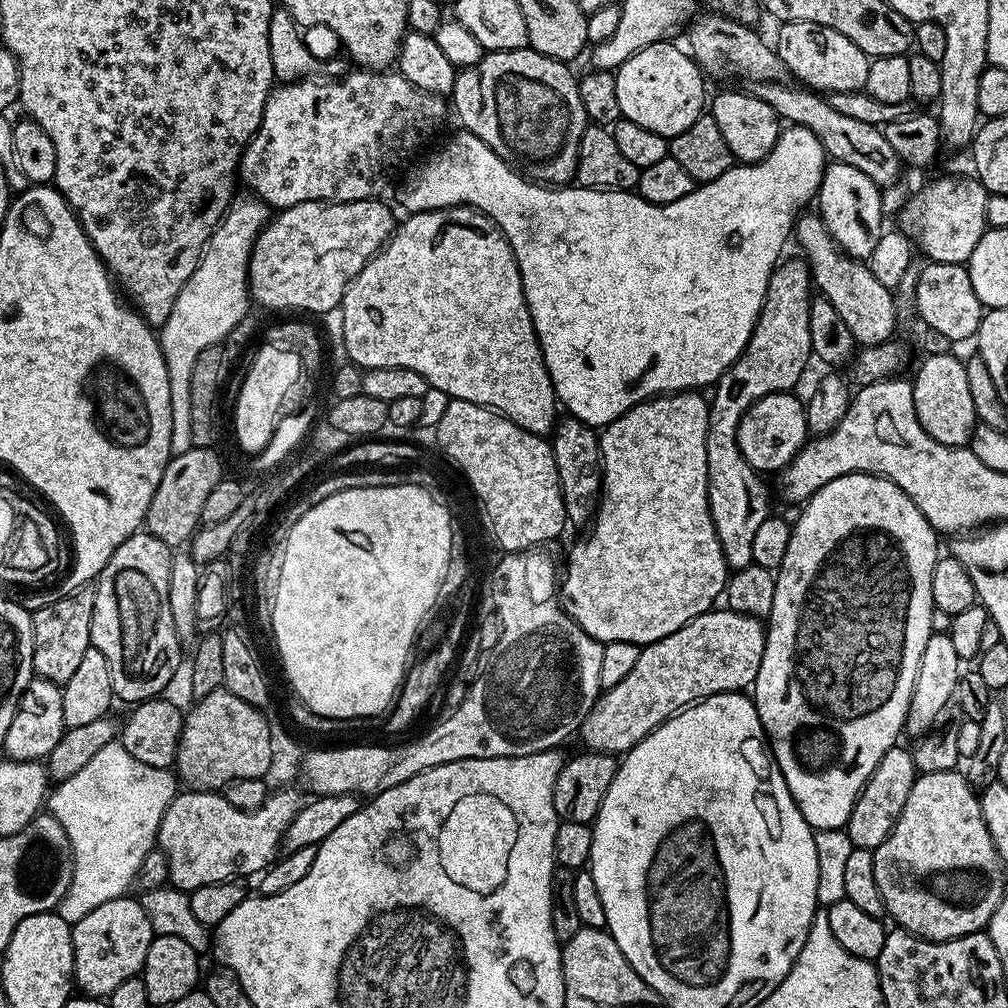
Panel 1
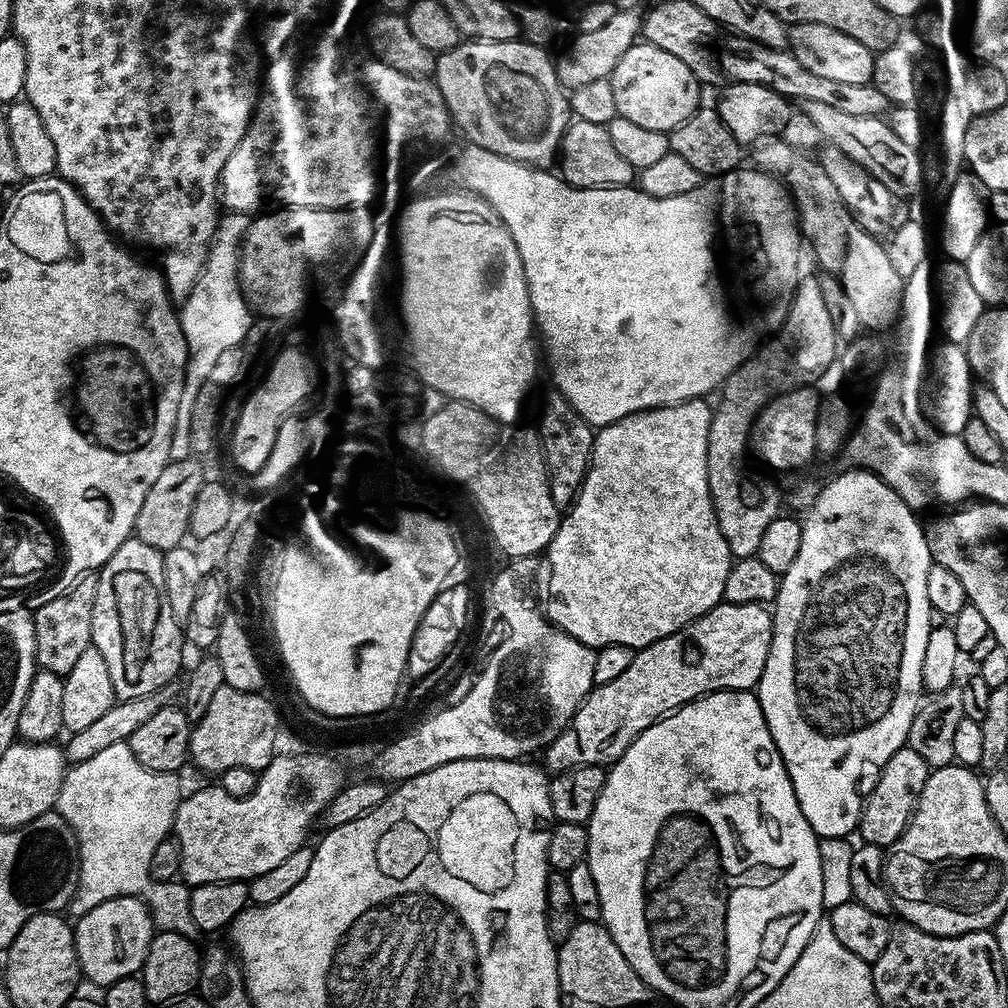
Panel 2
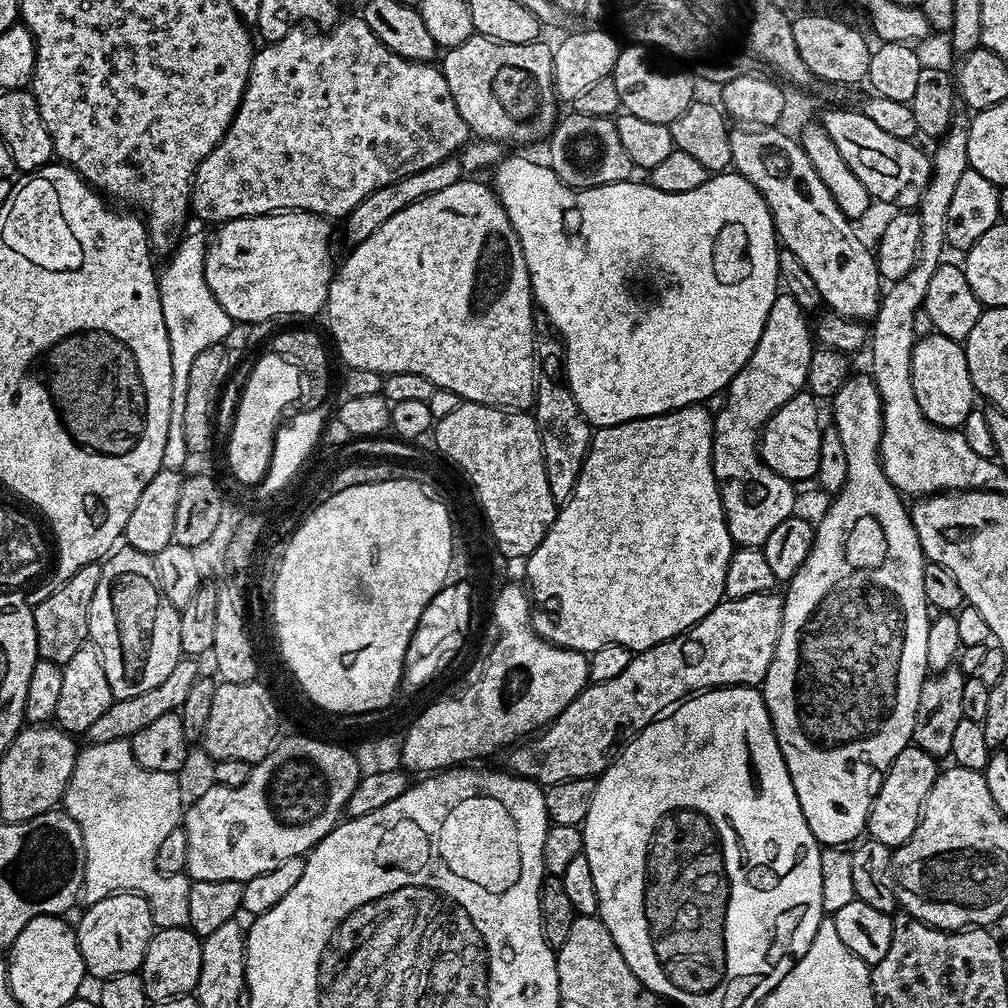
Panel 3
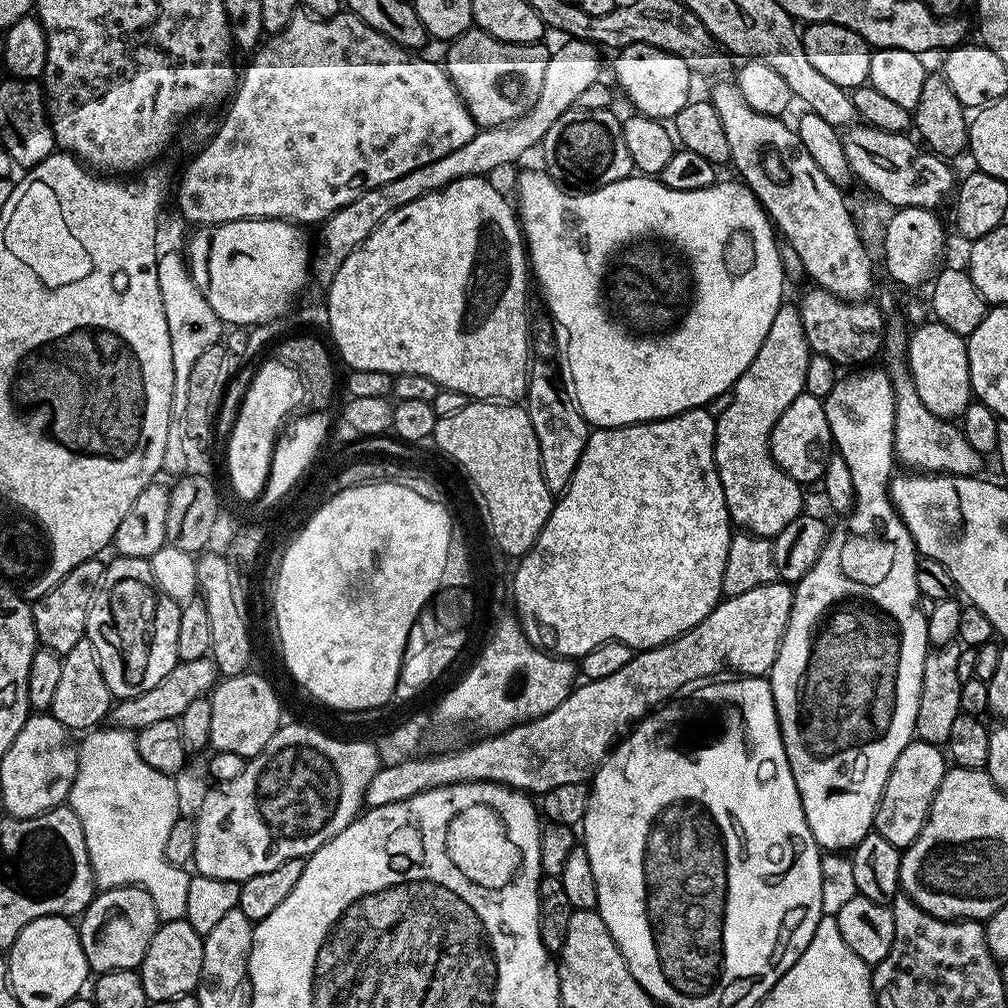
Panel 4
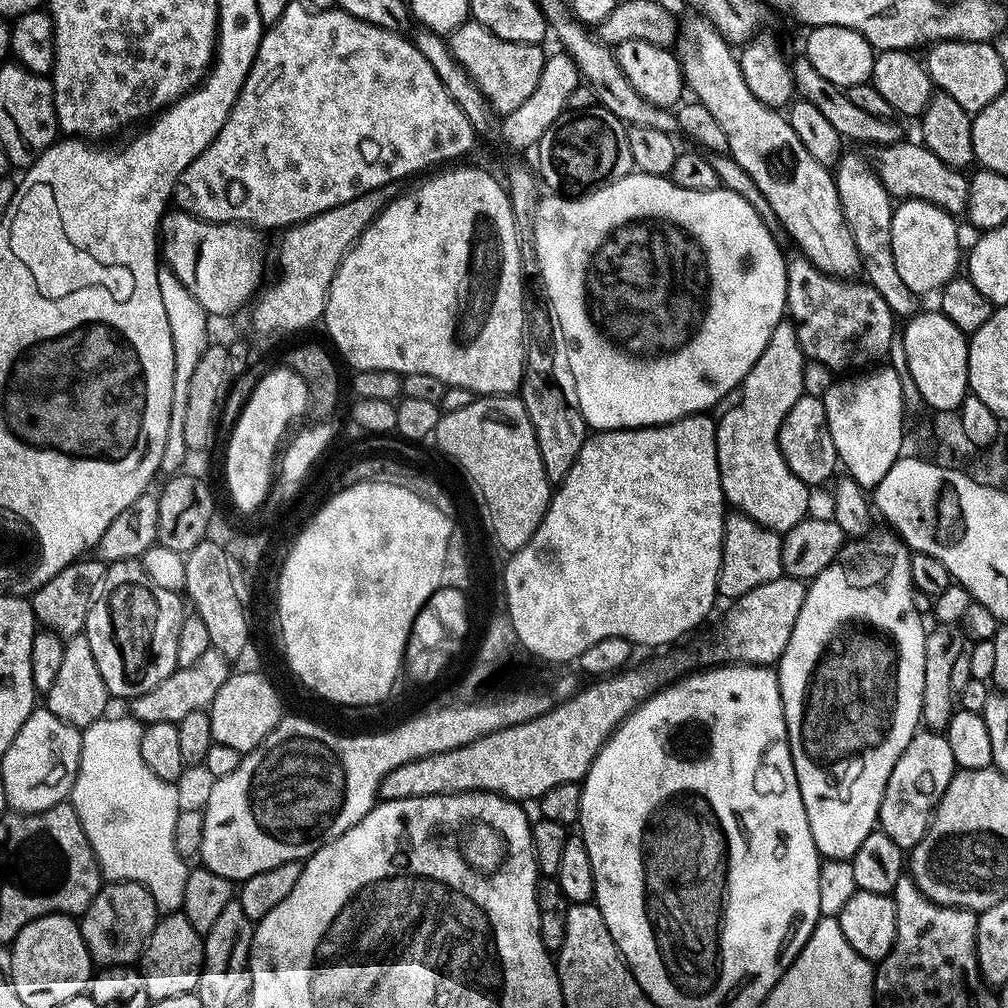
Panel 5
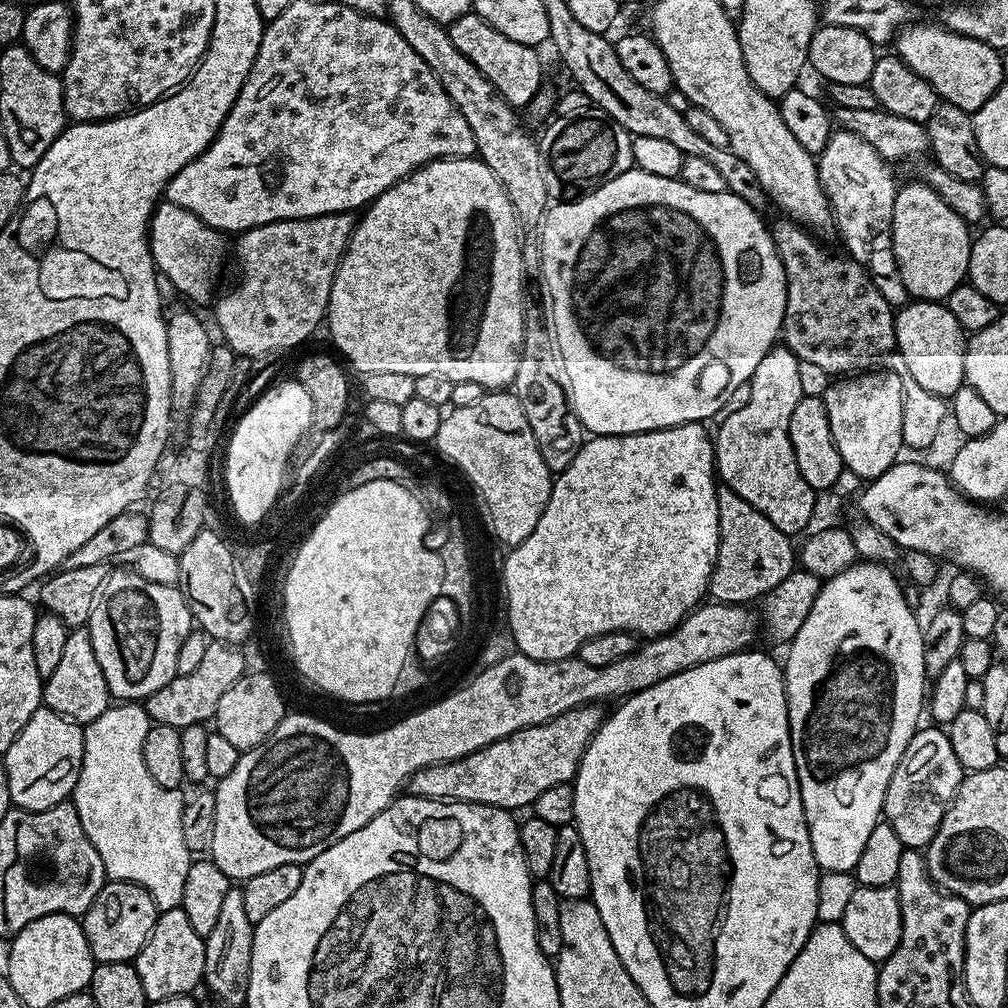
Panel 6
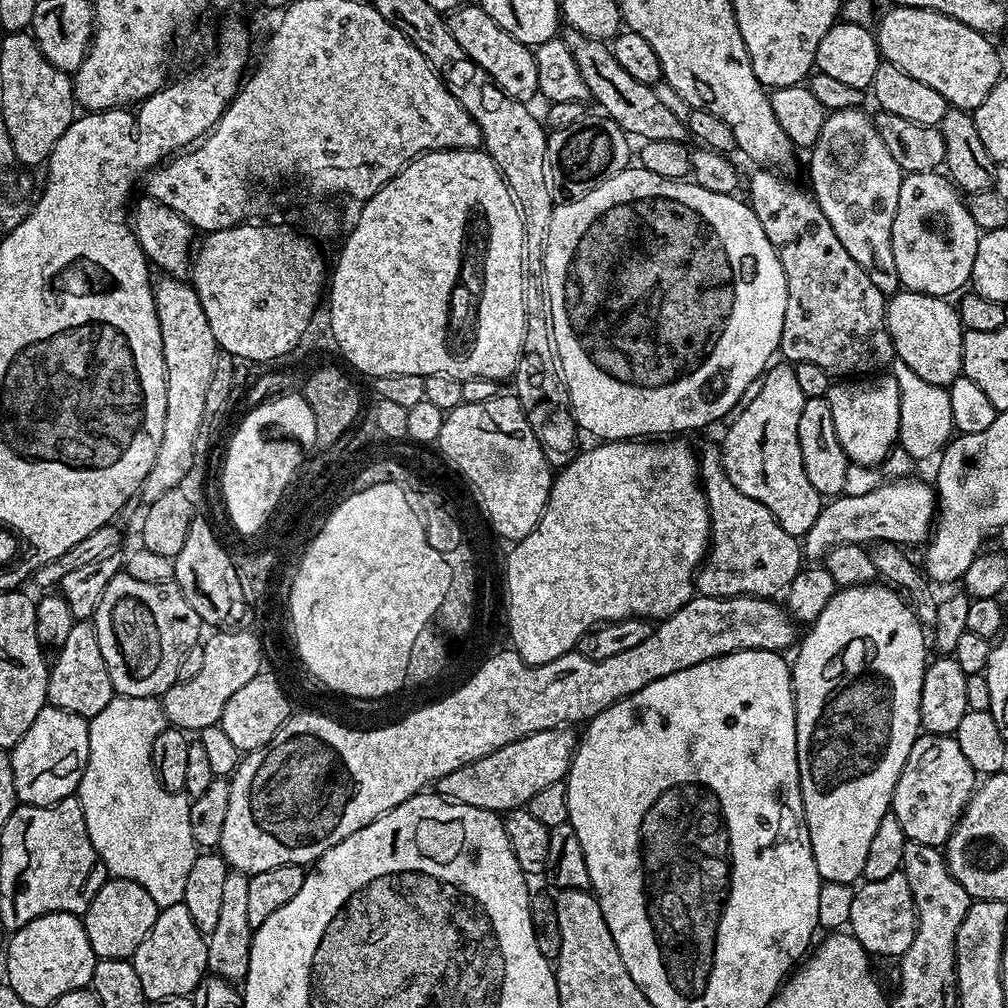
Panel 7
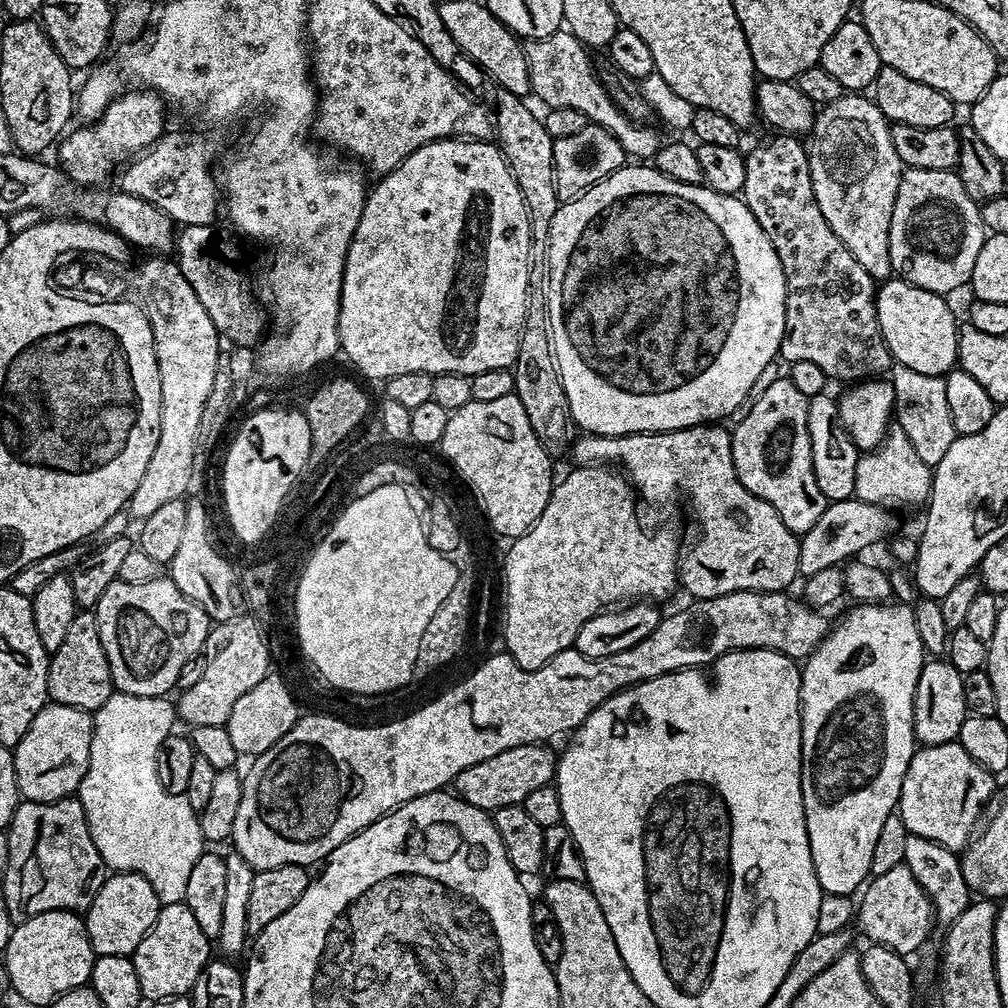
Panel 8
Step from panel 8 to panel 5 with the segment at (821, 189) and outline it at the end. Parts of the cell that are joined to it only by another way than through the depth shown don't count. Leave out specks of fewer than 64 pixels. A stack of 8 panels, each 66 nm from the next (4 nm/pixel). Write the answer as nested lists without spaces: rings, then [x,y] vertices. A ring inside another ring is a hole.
[[[845,151],[834,165],[834,179],[840,199],[840,208],[844,212],[846,222],[850,226],[850,234],[854,234],[854,246],[858,246],[862,276],[871,284],[878,294],[890,306],[893,317],[911,318],[921,311],[921,297],[898,275],[898,266],[894,266],[894,250],[892,249],[892,210],[893,197],[889,196],[886,186],[872,171],[871,163],[854,153]]]

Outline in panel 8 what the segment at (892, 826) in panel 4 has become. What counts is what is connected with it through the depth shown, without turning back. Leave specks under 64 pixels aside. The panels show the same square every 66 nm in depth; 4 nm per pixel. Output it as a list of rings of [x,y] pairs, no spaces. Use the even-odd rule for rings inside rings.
[[[959,742],[917,747],[902,778],[898,805],[898,815],[908,835],[938,842],[938,846],[946,846],[957,854],[963,852],[974,835],[980,807],[997,795],[998,787],[992,780],[993,773],[978,766]]]

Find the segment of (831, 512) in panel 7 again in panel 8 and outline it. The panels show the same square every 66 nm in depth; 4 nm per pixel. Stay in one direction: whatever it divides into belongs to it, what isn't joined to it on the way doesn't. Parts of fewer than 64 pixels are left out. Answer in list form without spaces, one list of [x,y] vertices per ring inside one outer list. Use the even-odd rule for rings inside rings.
[[[855,498],[850,500],[834,500],[824,509],[822,518],[810,526],[808,532],[799,537],[800,570],[799,575],[807,578],[818,570],[826,570],[843,565],[845,562],[859,557],[875,540],[883,536],[891,537],[896,528],[896,520],[883,504],[871,504]]]

